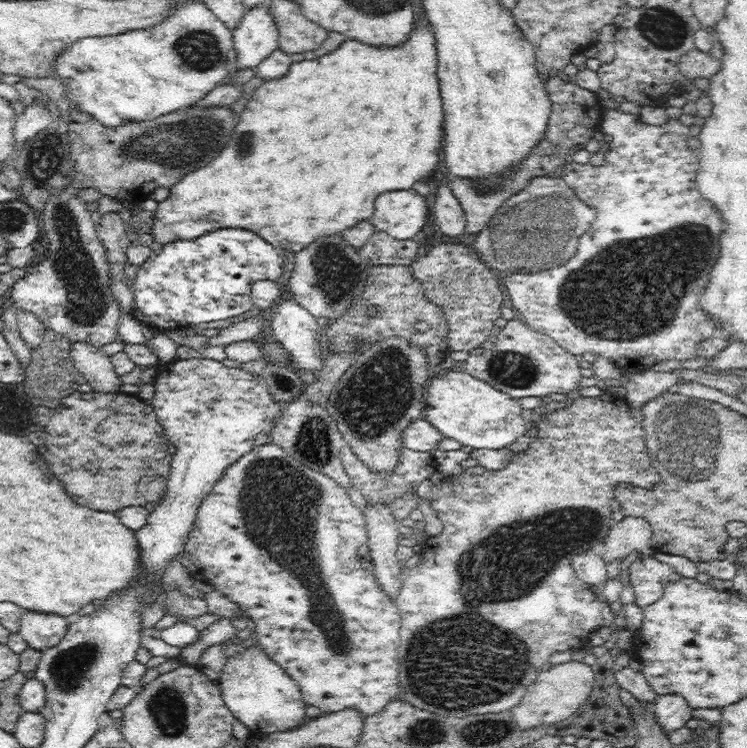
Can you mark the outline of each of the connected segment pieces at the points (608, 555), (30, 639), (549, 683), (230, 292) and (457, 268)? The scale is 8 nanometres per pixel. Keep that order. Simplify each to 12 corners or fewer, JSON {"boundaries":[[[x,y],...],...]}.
{"boundaries":[[[625,516],[613,523],[604,562],[632,552],[653,555],[647,518]],[[26,611],[19,633],[43,651],[63,640],[70,620]],[[578,661],[541,670],[513,707],[520,731],[566,720],[594,686]],[[243,228],[168,242],[130,278],[145,325],[252,309],[285,262]],[[435,243],[409,268],[448,323],[450,351],[493,339],[504,295],[471,246]]]}

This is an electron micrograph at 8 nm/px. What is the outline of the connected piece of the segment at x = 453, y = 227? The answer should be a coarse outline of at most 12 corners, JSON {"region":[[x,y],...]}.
{"region":[[446,184],[434,196],[436,229],[446,236],[465,232],[464,211]]}

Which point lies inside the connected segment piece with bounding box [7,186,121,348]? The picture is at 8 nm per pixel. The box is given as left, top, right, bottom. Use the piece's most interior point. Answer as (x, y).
(70, 292)

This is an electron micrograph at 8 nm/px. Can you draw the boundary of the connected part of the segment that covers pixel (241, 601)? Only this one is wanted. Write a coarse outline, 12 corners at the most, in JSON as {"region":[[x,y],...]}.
{"region":[[268,442],[181,563],[307,706],[399,694],[400,615],[347,490]]}

